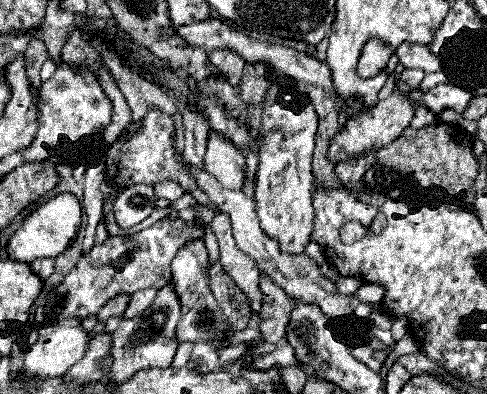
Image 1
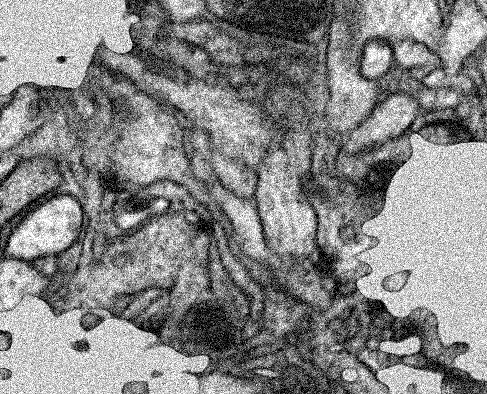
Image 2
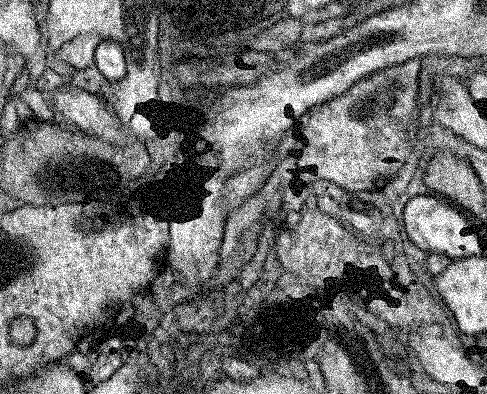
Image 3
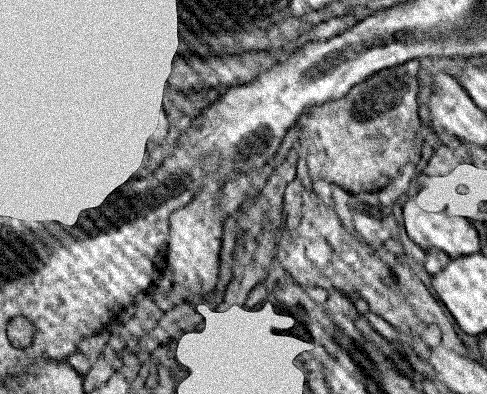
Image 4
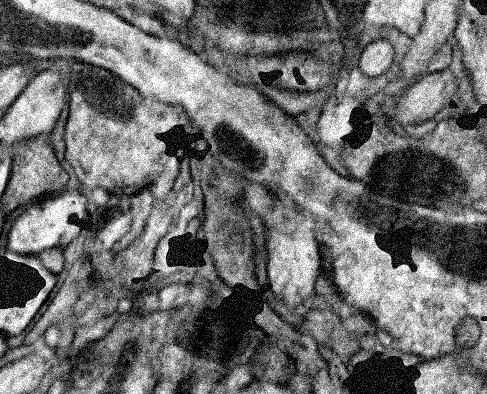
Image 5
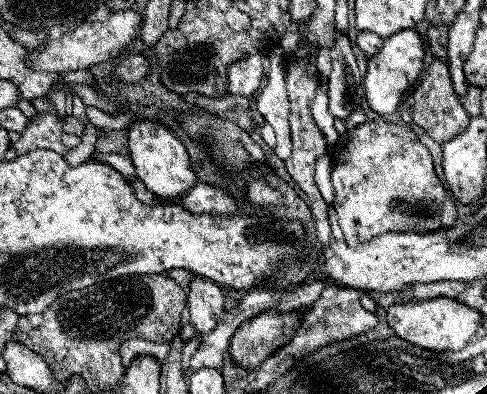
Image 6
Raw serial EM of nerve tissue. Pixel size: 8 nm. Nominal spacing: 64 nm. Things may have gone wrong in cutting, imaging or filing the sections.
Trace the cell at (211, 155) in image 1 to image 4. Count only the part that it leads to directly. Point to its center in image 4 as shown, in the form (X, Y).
(230, 196)

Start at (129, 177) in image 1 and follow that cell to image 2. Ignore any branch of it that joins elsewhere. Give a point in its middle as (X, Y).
(146, 146)

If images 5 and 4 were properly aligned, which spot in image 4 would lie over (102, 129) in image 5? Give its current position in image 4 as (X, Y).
(384, 129)

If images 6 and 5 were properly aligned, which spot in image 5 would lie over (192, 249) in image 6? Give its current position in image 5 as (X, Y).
(315, 181)

